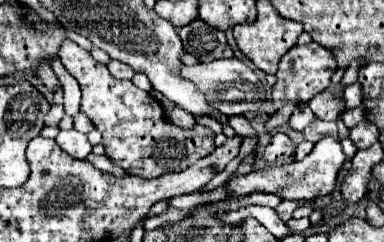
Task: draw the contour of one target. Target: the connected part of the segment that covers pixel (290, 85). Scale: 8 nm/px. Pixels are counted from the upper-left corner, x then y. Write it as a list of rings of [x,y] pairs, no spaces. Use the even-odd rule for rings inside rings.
[[[311,41],[309,45],[295,45],[291,47],[279,61],[279,71],[277,71],[277,83],[273,85],[273,103],[275,111],[279,111],[287,101],[293,103],[307,103],[311,97],[321,93],[331,85],[331,75],[337,69],[337,59],[335,51]]]

